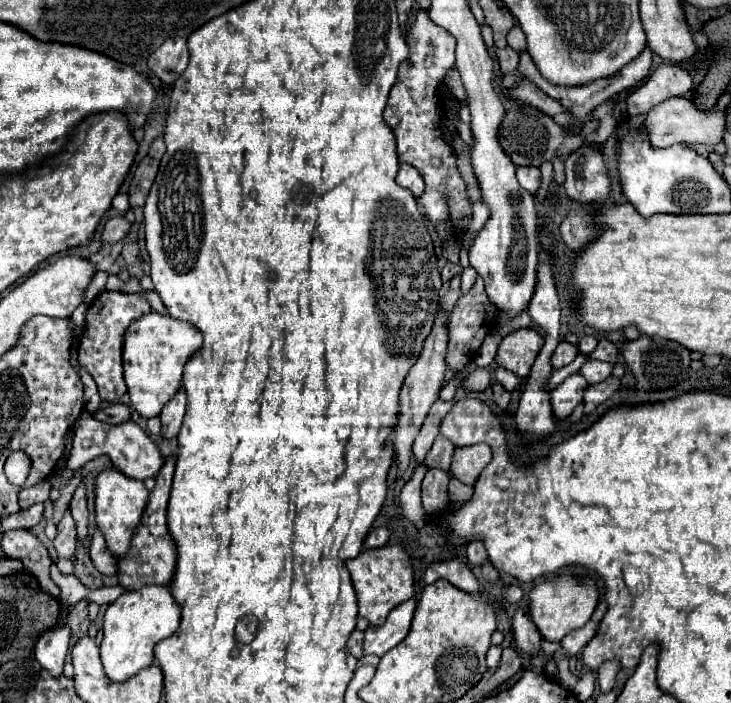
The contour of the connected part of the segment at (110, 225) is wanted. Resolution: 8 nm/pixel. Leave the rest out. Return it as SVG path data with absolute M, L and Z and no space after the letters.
M120 215L120 217L112 217L106 221L104 231L102 231L102 245L114 245L118 241L122 241L130 231L130 223Z

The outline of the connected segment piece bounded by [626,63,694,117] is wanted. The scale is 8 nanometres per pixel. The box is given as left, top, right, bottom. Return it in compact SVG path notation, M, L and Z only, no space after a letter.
M658 65L658 69L650 75L650 79L636 89L628 99L628 113L640 115L648 113L652 105L668 99L668 97L680 97L692 89L692 77L686 69L678 65Z

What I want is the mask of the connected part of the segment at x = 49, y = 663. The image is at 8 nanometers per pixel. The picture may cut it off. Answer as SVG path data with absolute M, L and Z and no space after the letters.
M64 625L52 631L46 631L36 643L34 657L42 665L42 669L46 669L50 675L62 673L64 659L68 653L68 641L70 641L70 629L68 625Z

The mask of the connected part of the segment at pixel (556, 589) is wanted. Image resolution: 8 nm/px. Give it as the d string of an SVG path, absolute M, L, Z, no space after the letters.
M564 575L556 581L538 583L530 591L528 613L546 641L560 643L568 633L584 627L590 621L590 615L594 613L596 603L598 603L598 591L592 581L576 581L574 577Z

